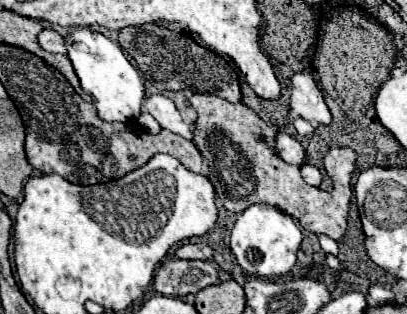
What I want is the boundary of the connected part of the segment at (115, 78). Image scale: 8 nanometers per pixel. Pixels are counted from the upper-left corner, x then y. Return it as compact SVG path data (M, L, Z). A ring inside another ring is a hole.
M73 28L63 36L63 40L67 58L73 64L81 88L93 98L99 116L107 122L135 122L141 114L145 86L141 82L141 72L127 60L123 48L117 42L111 42L101 32L93 32L89 28Z

